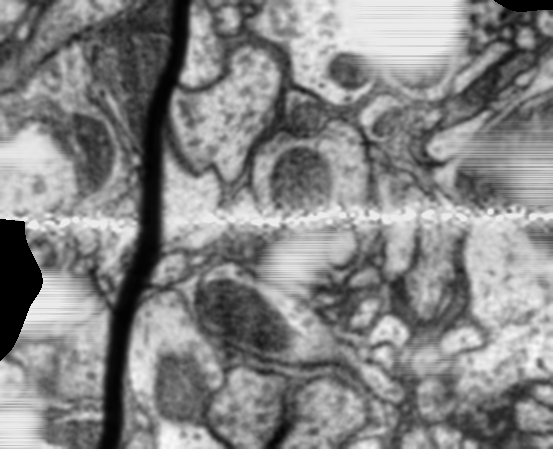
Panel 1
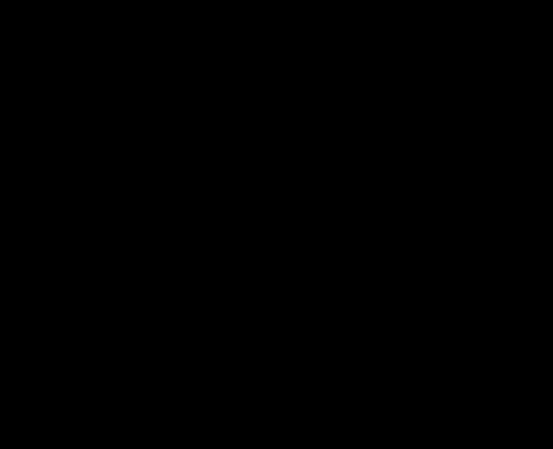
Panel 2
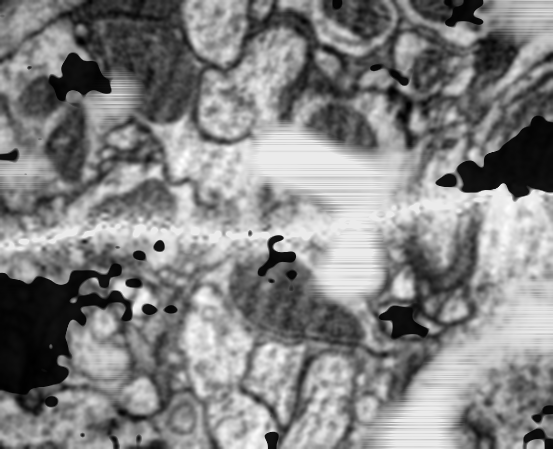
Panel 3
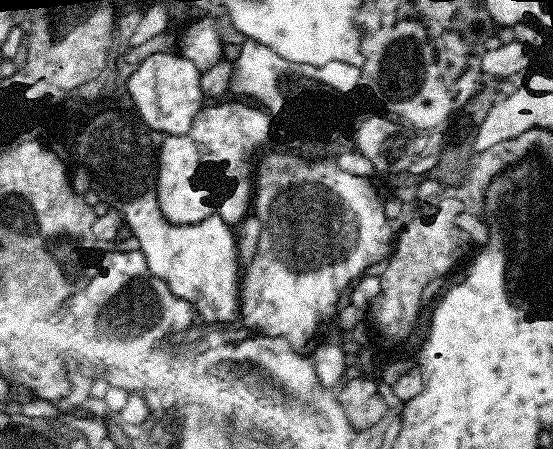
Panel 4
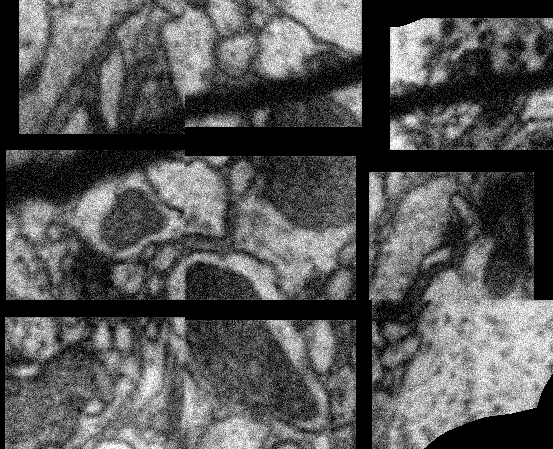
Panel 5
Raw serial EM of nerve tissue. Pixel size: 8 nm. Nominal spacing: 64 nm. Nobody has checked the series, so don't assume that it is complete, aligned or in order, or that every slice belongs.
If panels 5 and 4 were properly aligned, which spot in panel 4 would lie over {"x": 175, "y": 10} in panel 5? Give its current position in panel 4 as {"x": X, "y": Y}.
{"x": 133, "y": 61}

